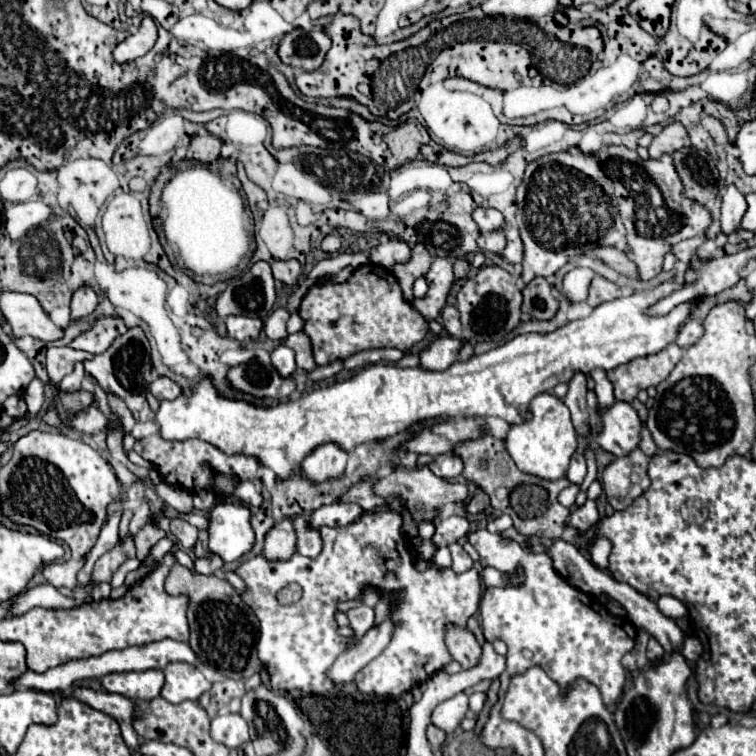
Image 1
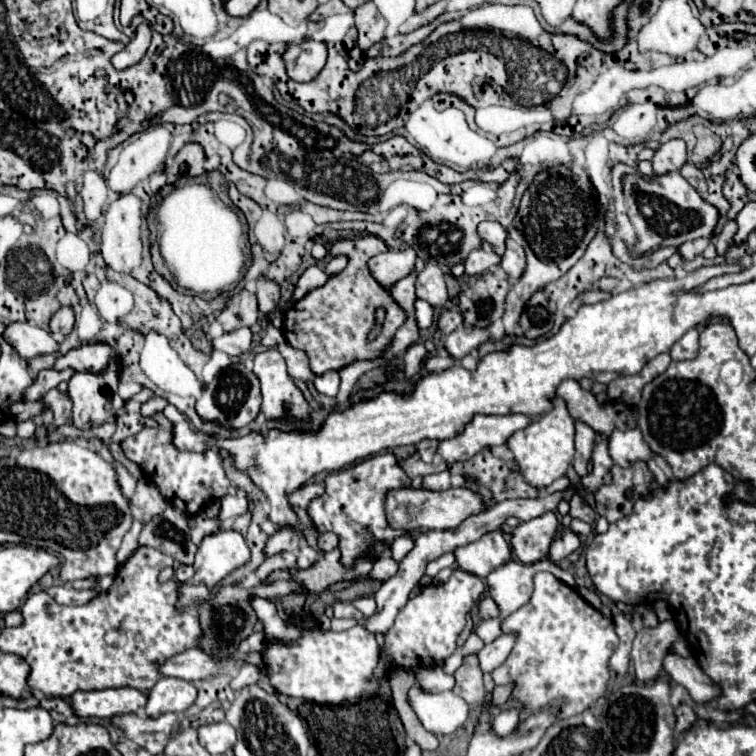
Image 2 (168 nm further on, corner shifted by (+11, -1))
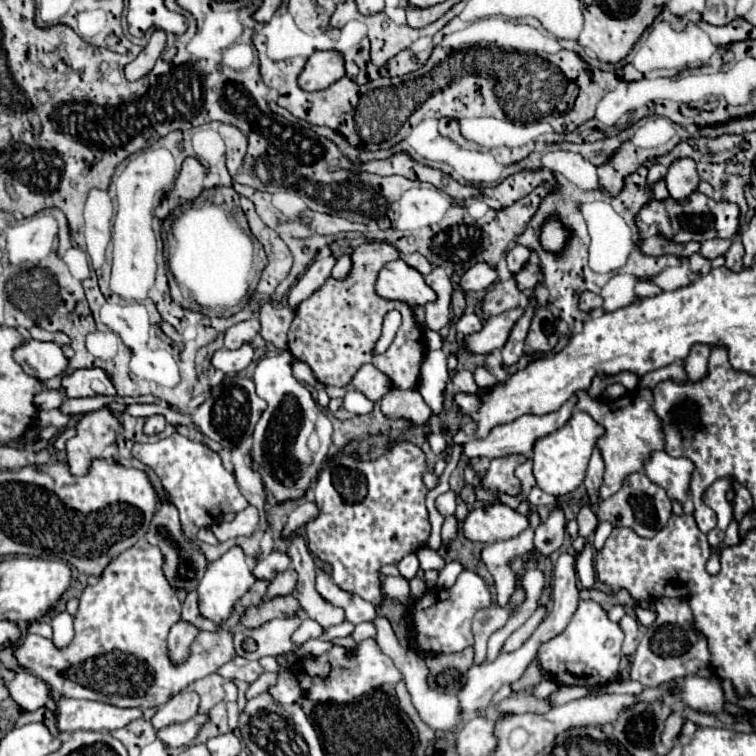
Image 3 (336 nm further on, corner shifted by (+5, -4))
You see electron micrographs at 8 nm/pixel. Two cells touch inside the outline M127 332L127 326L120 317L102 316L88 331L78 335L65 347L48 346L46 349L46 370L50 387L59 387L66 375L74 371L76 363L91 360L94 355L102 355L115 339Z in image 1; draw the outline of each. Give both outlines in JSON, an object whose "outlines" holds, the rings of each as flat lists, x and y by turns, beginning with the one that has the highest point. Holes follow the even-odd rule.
{"outlines":[[[102,316,94,322,88,331,78,335,68,346,71,350,84,351,87,354,102,355,115,339,127,332,127,326,120,317]],[[48,346,46,349,46,370,50,387,59,387,59,383,66,375,74,371,76,363,91,360,91,354,84,351,71,350,71,347]]]}

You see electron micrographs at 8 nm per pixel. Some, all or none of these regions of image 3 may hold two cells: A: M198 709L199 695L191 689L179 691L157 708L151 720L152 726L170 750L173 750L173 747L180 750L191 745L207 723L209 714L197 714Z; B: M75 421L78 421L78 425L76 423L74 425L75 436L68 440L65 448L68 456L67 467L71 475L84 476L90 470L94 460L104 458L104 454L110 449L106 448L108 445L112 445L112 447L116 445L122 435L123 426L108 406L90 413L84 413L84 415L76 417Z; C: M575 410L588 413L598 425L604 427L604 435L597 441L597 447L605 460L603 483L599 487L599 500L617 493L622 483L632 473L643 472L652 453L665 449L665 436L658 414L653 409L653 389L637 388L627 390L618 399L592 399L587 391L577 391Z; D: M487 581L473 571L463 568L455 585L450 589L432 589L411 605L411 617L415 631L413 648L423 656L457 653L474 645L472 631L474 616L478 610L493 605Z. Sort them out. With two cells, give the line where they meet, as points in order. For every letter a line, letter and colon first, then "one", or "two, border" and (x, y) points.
A: two, border (196, 713), (185, 722), (169, 724), (157, 732)
B: one
C: one
D: one

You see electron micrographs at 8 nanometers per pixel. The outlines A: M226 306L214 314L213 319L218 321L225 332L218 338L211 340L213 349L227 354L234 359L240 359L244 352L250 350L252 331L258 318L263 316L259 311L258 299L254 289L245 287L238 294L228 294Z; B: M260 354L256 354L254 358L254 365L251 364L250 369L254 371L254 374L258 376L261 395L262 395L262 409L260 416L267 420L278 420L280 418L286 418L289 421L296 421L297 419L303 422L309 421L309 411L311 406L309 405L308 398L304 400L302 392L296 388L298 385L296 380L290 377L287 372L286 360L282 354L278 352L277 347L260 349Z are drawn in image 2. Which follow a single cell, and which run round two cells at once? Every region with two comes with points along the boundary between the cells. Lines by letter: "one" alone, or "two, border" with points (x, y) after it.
A: two, border (252, 328), (250, 326), (242, 326), (225, 332)
B: one

